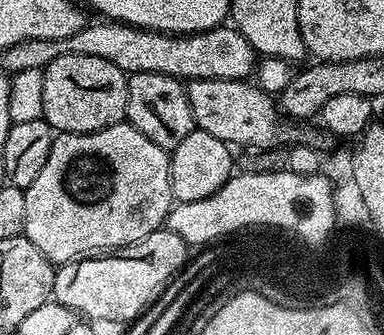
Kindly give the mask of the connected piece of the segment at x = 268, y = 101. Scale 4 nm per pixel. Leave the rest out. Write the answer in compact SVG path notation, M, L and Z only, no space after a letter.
M194 79L188 84L187 90L194 124L200 130L211 133L211 137L219 137L219 141L230 144L234 148L277 147L280 143L296 145L306 142L307 136L305 136L304 129L301 128L304 126L293 121L286 121L279 110L278 100L257 86L256 82L243 79Z

